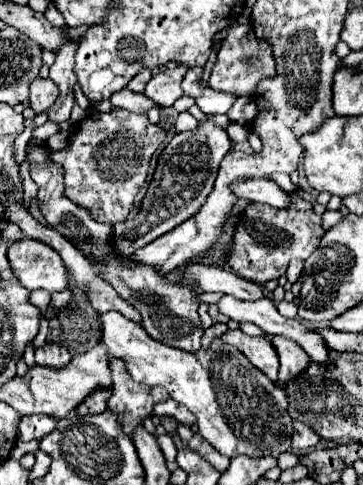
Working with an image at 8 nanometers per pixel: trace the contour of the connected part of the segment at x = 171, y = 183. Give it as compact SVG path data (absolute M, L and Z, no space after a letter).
M200 121L198 127L194 129L194 135L190 137L176 135L166 145L166 149L158 159L158 167L148 187L148 193L144 197L140 213L134 217L134 221L124 221L114 225L112 243L114 243L116 255L122 259L128 259L136 249L148 245L160 235L172 231L182 221L188 221L190 217L194 217L204 205L208 193L212 193L220 161L228 151L230 151L230 139L226 131L218 127L214 121Z

